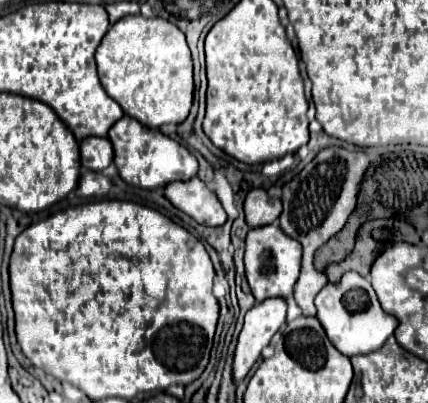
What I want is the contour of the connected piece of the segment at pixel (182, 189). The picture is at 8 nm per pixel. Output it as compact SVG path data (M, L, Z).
M190 179L188 183L172 183L164 189L164 195L174 207L190 215L200 225L220 227L226 223L226 211L218 201L216 193L210 191L200 179Z

